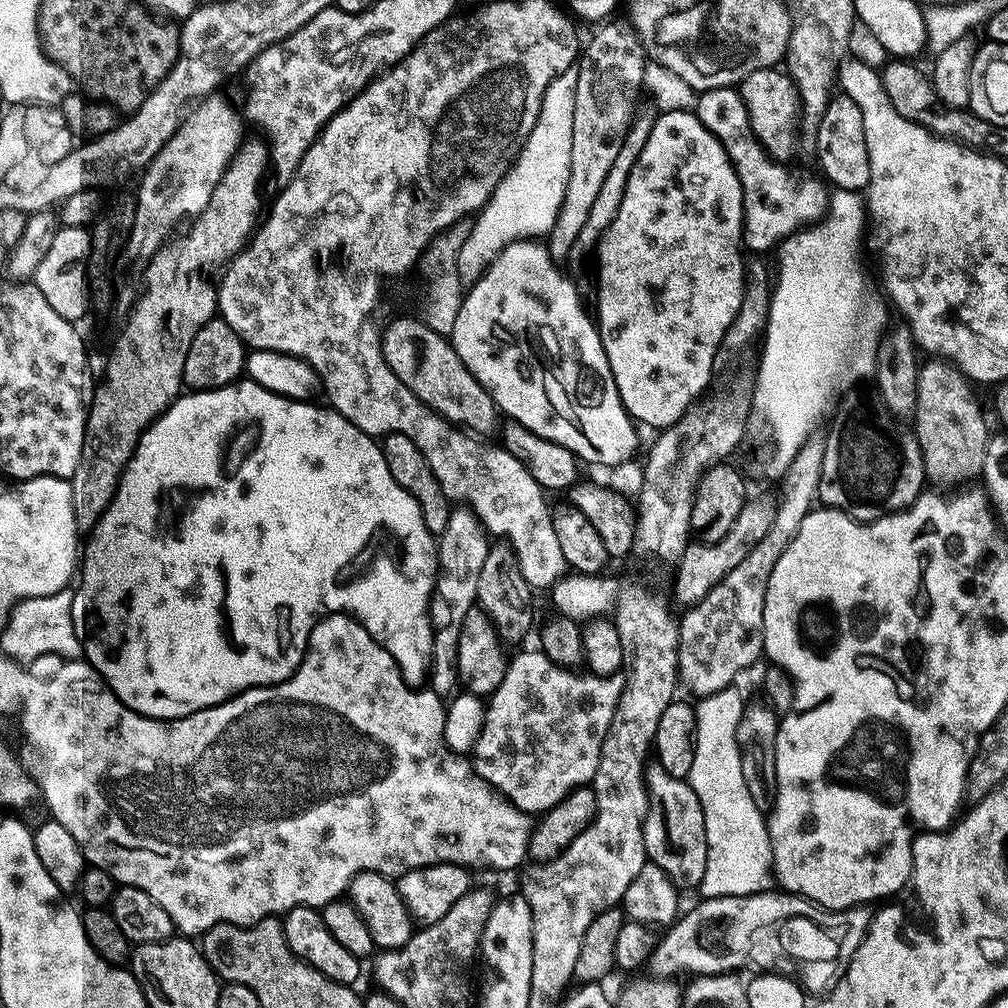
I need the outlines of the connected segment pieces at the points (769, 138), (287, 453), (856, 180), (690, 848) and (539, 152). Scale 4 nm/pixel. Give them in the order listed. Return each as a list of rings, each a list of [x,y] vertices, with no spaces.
[[[779,67],[754,70],[754,74],[746,74],[746,78],[740,81],[738,91],[742,102],[745,103],[750,131],[754,138],[773,161],[788,162],[792,156],[792,150],[798,146],[798,97],[796,88],[792,85],[791,76]]]
[[[241,378],[225,388],[210,388],[207,390],[196,390],[187,396],[181,394],[176,397],[173,404],[164,411],[156,421],[140,436],[136,447],[136,453],[130,458],[130,462],[120,475],[120,481],[116,487],[114,498],[110,506],[100,515],[100,521],[93,526],[87,537],[88,545],[82,548],[82,563],[78,568],[78,583],[74,588],[74,602],[72,603],[72,617],[74,618],[74,630],[80,639],[80,650],[83,659],[87,660],[96,673],[108,684],[108,689],[117,696],[130,710],[134,710],[143,716],[149,716],[155,720],[177,720],[186,714],[194,714],[203,708],[209,708],[215,704],[221,704],[238,693],[246,691],[247,688],[266,688],[270,684],[280,684],[288,680],[296,672],[296,667],[302,662],[305,652],[308,650],[308,639],[312,633],[312,626],[317,619],[325,613],[347,612],[367,630],[375,640],[384,645],[384,649],[394,658],[398,670],[406,683],[420,686],[429,679],[432,666],[432,615],[428,613],[428,607],[432,605],[432,593],[436,590],[436,549],[438,547],[437,537],[428,529],[426,522],[422,522],[422,510],[418,502],[398,482],[394,482],[394,474],[390,474],[390,466],[386,466],[384,449],[373,437],[368,436],[354,422],[342,418],[331,406],[319,408],[316,402],[305,402],[293,400],[288,396],[282,396],[269,389],[263,388],[249,378]]]
[[[836,94],[828,101],[814,135],[815,148],[816,160],[824,171],[823,179],[829,185],[836,184],[832,186],[854,193],[867,189],[870,182],[870,158],[866,150],[866,134],[862,130],[862,110],[858,110],[854,98]]]
[[[652,762],[647,765],[644,773],[644,782],[648,787],[648,809],[644,815],[644,854],[651,863],[657,864],[660,869],[665,872],[676,884],[677,889],[685,890],[684,888],[699,889],[702,882],[702,874],[706,874],[706,818],[702,814],[702,802],[698,802],[698,794],[694,794],[691,784],[687,780],[679,780],[670,774],[666,774],[666,770],[662,770],[662,766],[658,762]]]
[[[575,66],[562,70],[562,74],[550,82],[534,130],[530,130],[516,161],[498,182],[488,203],[471,221],[468,237],[456,248],[454,271],[461,285],[478,283],[482,273],[506,246],[517,240],[544,238],[551,233],[570,178],[570,142],[574,142],[574,90],[577,86],[578,70]]]

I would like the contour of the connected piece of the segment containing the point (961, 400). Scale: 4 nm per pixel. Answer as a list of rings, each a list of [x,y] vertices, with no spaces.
[[[939,358],[929,359],[929,364],[926,363],[921,367],[920,373],[918,374],[918,398],[916,399],[916,415],[914,417],[914,431],[916,433],[916,441],[918,446],[922,450],[922,462],[924,463],[924,474],[929,481],[932,480],[936,484],[964,484],[967,480],[983,477],[984,474],[984,463],[986,462],[986,446],[990,439],[990,431],[988,432],[988,424],[984,421],[984,414],[980,410],[979,404],[972,396],[972,390],[970,387],[970,381],[968,377],[962,375],[959,370],[954,367],[953,364],[947,363]]]

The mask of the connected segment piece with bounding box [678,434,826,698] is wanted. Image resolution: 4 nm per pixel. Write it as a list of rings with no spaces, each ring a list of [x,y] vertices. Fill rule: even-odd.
[[[813,434],[794,454],[794,462],[790,462],[788,473],[782,477],[784,496],[779,499],[777,516],[769,532],[757,545],[749,550],[746,558],[738,566],[730,570],[721,581],[711,589],[701,600],[691,605],[683,617],[679,617],[680,645],[678,646],[678,680],[693,692],[693,697],[709,696],[718,690],[729,687],[739,672],[744,672],[756,659],[761,659],[764,650],[764,607],[766,606],[766,586],[770,582],[770,574],[774,574],[774,562],[782,558],[782,550],[790,546],[794,534],[798,534],[798,526],[802,526],[802,518],[813,511],[820,494],[820,475],[822,474],[822,458],[826,454],[824,436]]]

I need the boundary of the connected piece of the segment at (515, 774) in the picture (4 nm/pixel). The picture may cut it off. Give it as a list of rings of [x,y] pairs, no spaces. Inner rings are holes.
[[[539,650],[520,652],[509,659],[498,690],[486,700],[484,725],[471,757],[472,767],[501,796],[529,814],[543,814],[575,788],[591,785],[598,770],[602,742],[608,736],[604,724],[610,724],[614,718],[618,698],[624,689],[624,677],[620,674],[593,676],[587,670],[576,671],[580,670],[556,664]]]

